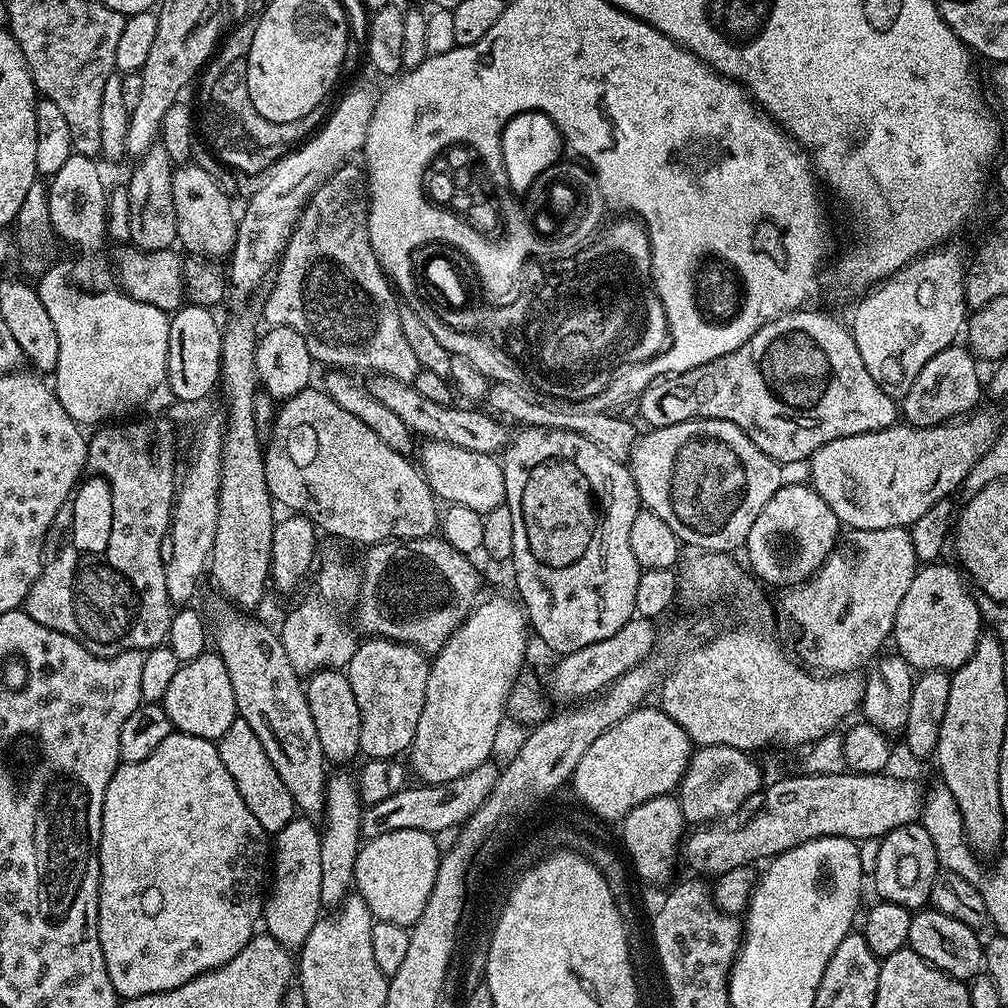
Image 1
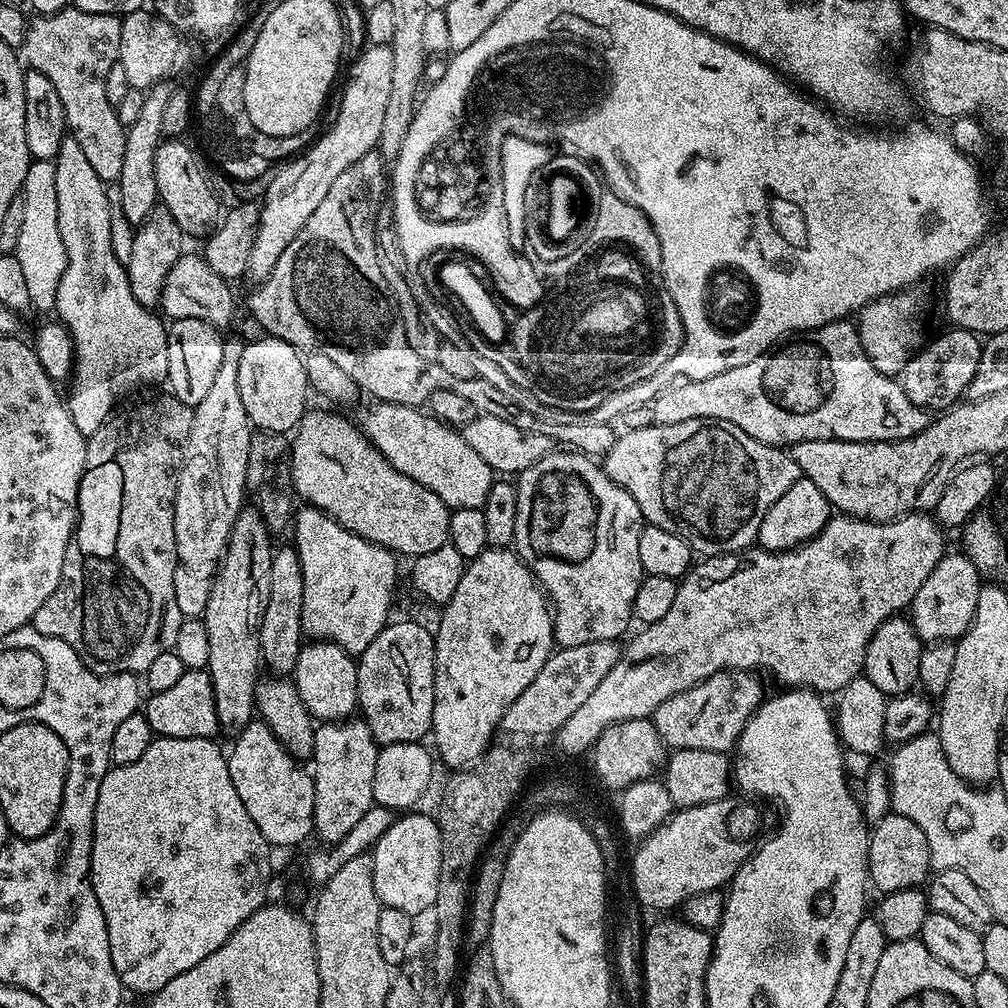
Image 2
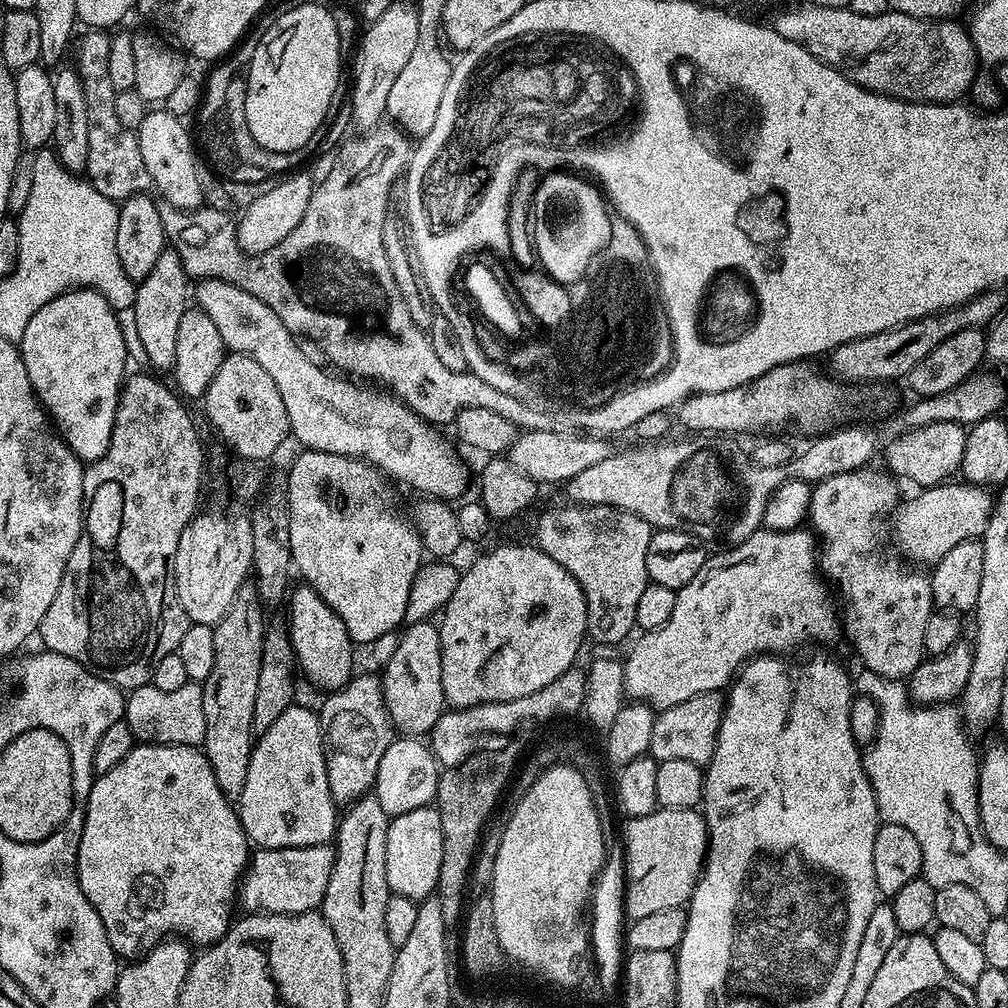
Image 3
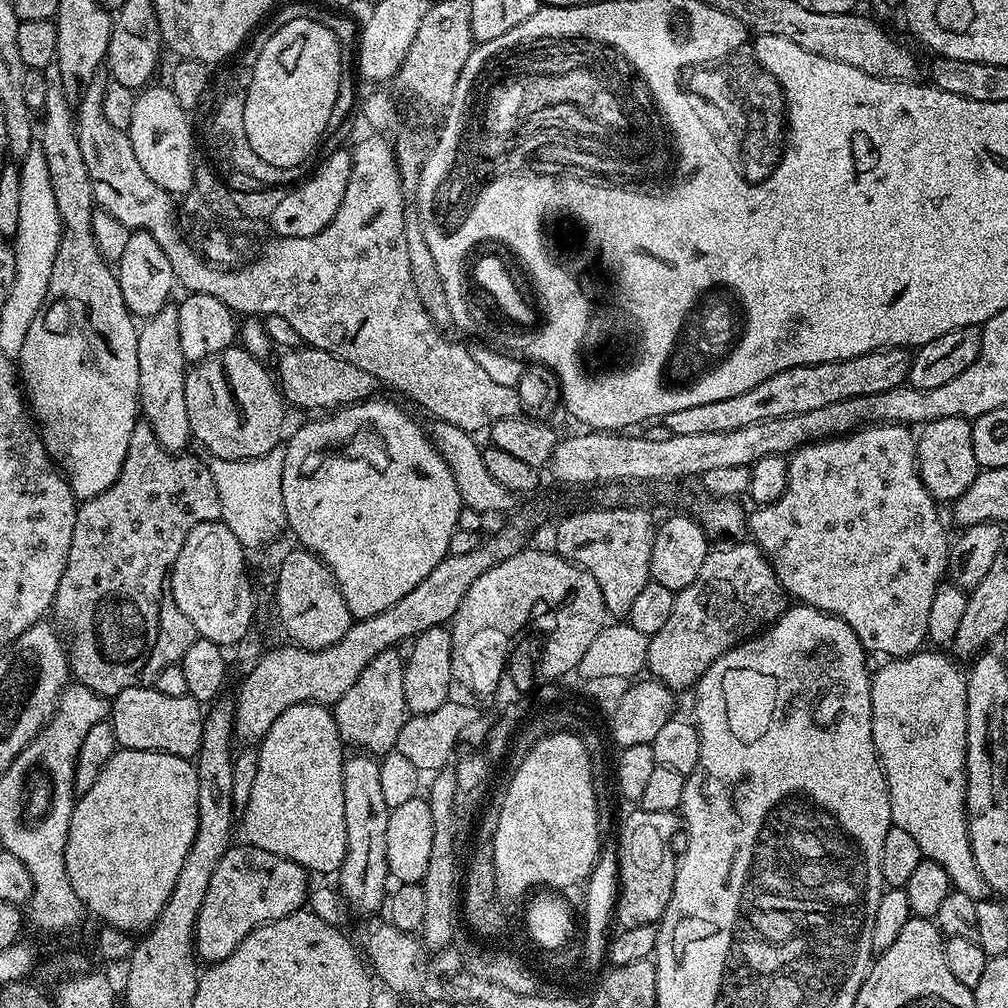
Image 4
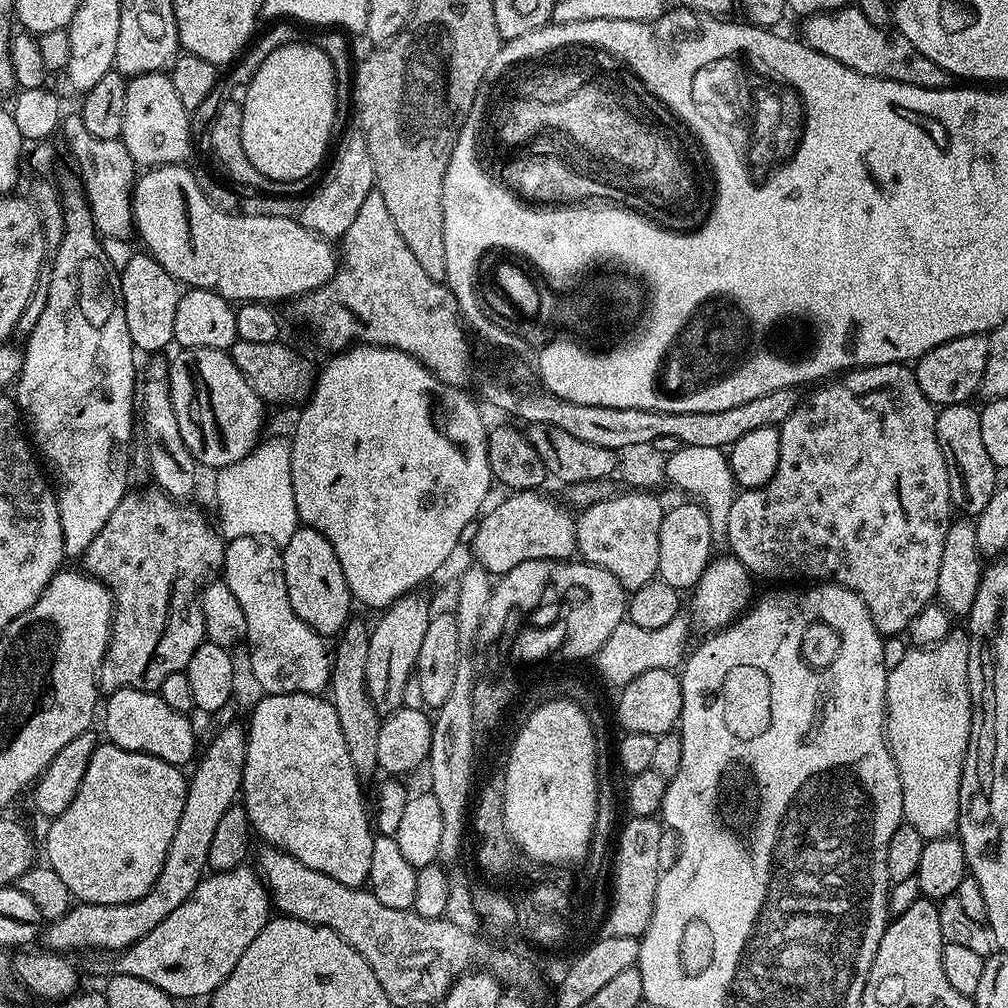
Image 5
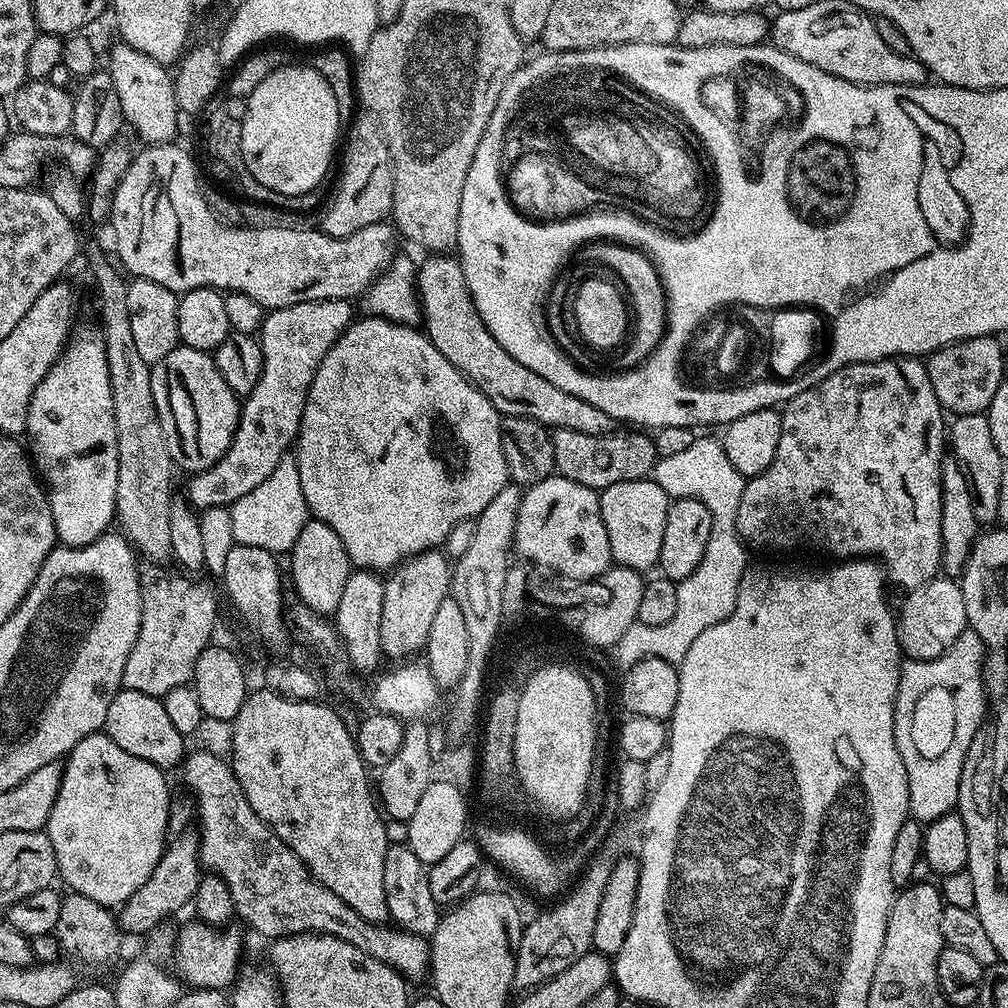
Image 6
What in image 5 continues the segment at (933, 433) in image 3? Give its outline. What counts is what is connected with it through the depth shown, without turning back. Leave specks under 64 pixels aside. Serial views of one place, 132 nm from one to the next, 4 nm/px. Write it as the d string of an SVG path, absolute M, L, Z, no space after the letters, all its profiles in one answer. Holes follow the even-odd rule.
M971 403L943 405L936 414L936 437L938 438L938 446L942 450L942 458L946 462L953 509L960 511L961 508L964 511L961 513L975 518L980 515L982 510L986 510L986 502L990 502L990 498L996 493L998 469L994 462L990 462L990 454L986 454L986 445L982 443L980 408L972 407Z

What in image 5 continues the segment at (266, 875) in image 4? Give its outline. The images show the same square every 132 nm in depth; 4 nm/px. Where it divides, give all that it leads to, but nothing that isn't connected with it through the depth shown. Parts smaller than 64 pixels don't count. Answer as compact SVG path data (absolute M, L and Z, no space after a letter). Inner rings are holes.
M251 867L205 875L178 910L162 918L146 938L138 938L115 957L115 975L142 978L176 1002L211 997L226 982L230 970L238 966L246 946L268 924L272 911L272 898Z

